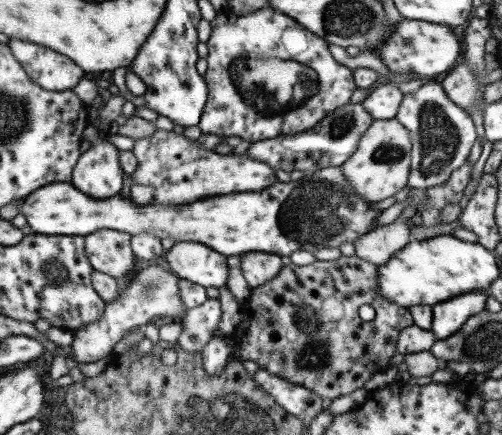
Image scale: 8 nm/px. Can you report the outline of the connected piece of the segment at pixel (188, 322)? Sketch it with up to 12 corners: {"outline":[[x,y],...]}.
{"outline":[[218,298],[188,308],[179,318],[176,344],[200,353],[218,334]]}

